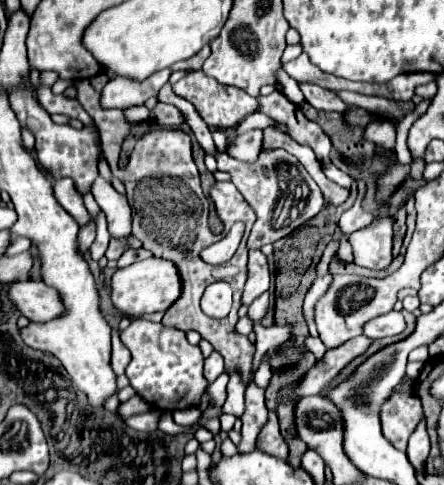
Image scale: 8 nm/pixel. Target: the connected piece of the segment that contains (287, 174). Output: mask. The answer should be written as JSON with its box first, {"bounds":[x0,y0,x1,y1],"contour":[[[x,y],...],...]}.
{"bounds":[173,96,323,248],"contour":[[[175,96],[173,106],[177,106],[179,112],[185,116],[185,122],[193,130],[201,148],[217,158],[217,170],[231,174],[231,182],[243,194],[247,204],[255,210],[257,220],[249,234],[247,248],[261,248],[265,242],[273,244],[273,242],[293,234],[297,228],[305,226],[311,218],[315,218],[319,214],[319,210],[323,208],[321,190],[317,188],[315,180],[305,172],[305,168],[301,168],[301,164],[297,162],[295,156],[289,156],[285,150],[273,150],[273,152],[261,152],[257,162],[245,164],[227,154],[217,154],[213,140],[211,140],[209,126],[205,122],[201,122],[201,116],[197,116],[197,110],[185,98],[179,98],[179,96]]]}

